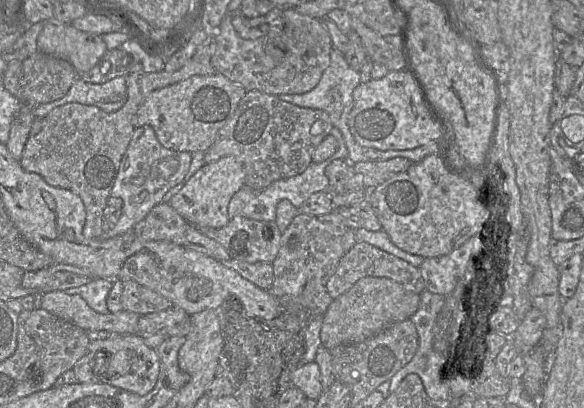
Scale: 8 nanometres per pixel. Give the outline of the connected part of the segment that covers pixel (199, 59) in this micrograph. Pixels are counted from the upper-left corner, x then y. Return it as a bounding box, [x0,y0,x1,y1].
[22,37,217,238]

